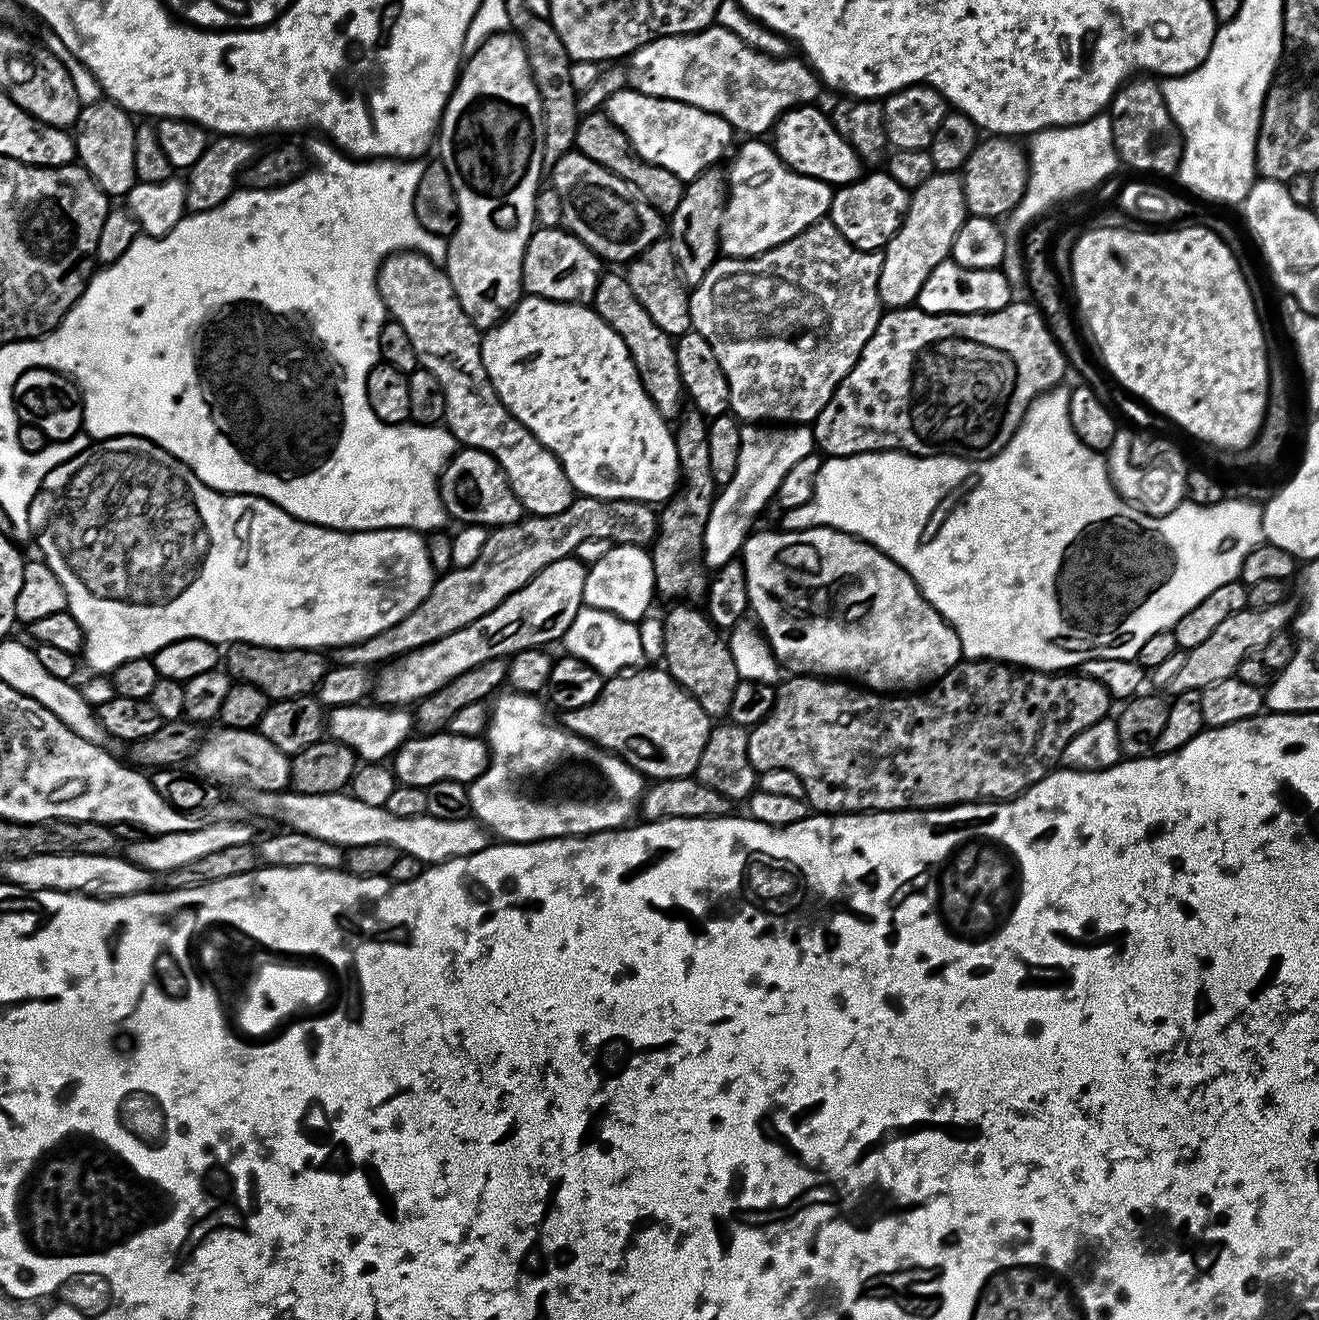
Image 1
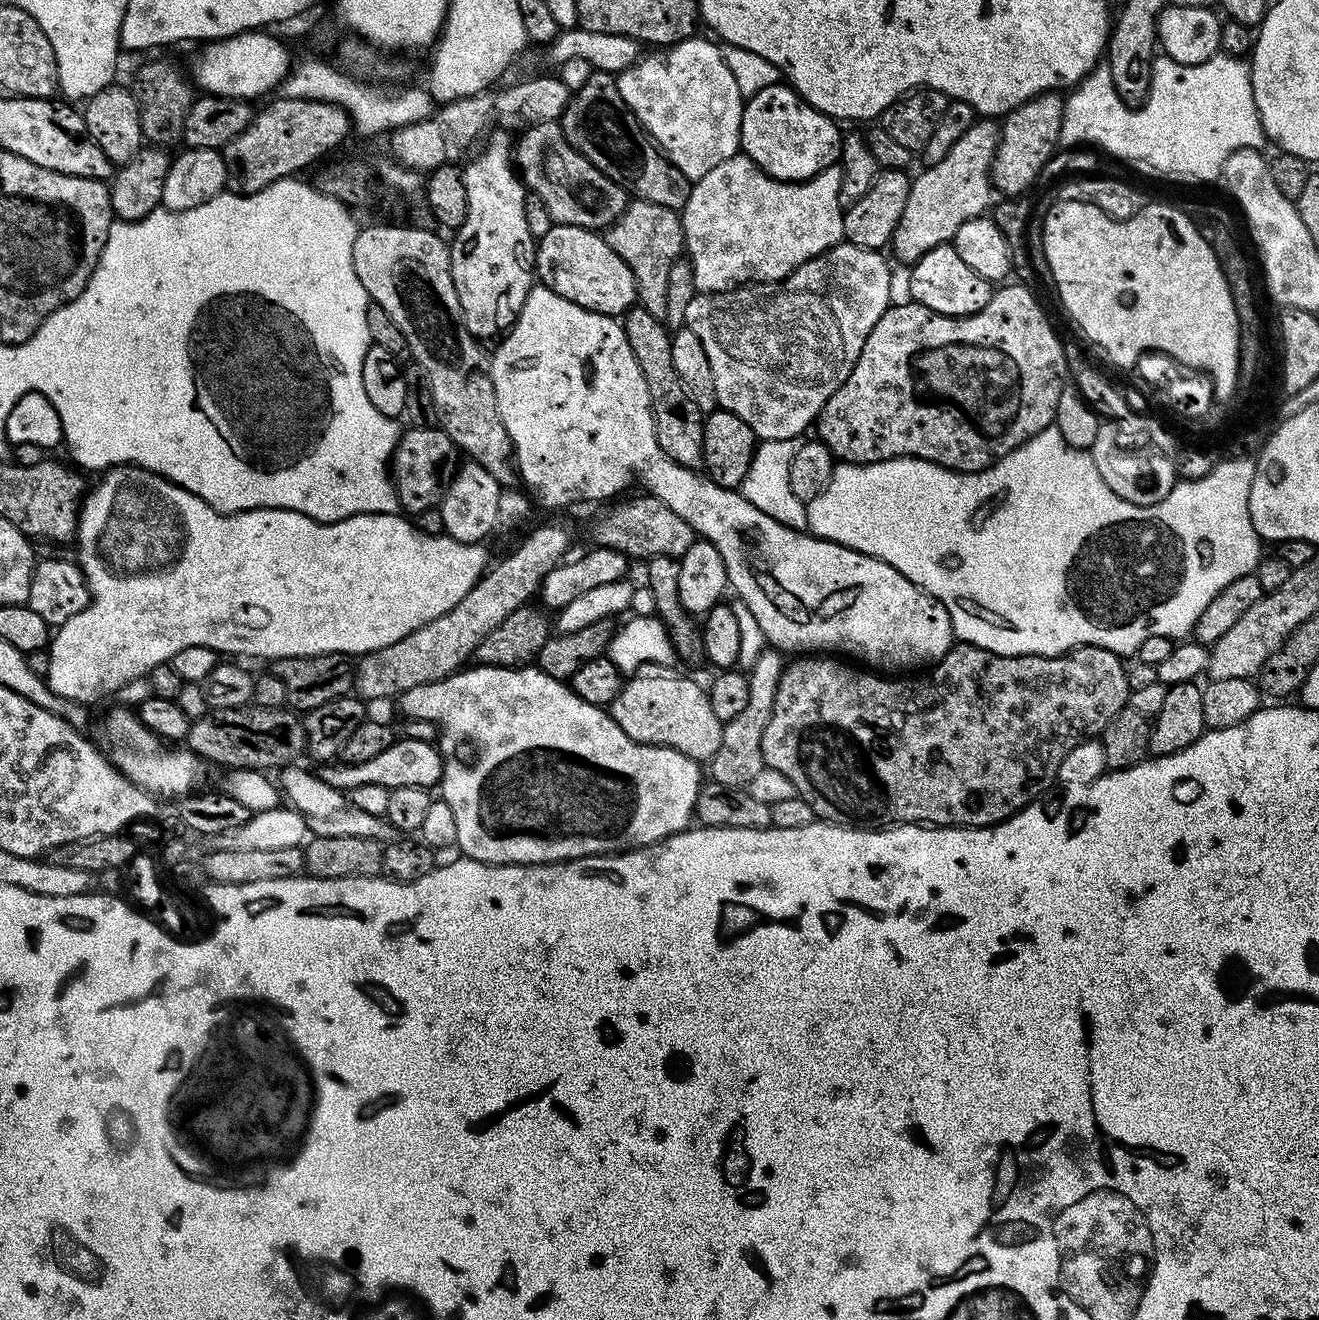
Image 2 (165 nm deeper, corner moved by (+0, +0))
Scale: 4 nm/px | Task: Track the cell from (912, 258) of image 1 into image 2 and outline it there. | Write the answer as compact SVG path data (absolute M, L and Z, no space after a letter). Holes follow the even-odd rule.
M992 118L977 119L976 124L958 138L958 143L942 162L924 168L914 176L910 198L906 198L906 210L902 210L902 218L890 241L890 249L905 266L921 260L927 252L934 250L934 246L955 241L958 226L989 211L994 197L990 179L992 159L999 141L1000 124Z

